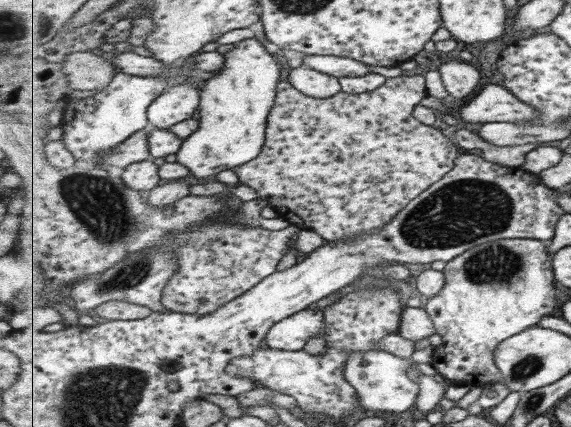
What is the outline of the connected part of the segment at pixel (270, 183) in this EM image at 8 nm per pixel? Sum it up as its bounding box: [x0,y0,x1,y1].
[234,74,460,242]

